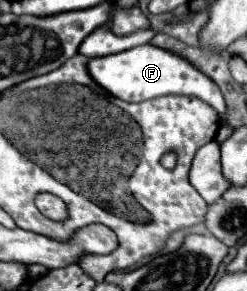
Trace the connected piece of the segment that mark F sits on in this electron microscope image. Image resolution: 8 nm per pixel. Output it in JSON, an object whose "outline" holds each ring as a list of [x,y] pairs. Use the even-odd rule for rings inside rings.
{"outline":[[[145,44],[145,46],[135,46],[127,52],[119,52],[119,54],[109,54],[105,58],[91,58],[87,64],[89,76],[103,88],[107,90],[111,96],[125,100],[125,102],[145,102],[151,98],[159,98],[159,96],[195,96],[205,100],[207,104],[211,104],[221,120],[225,122],[225,100],[223,94],[217,86],[213,86],[213,82],[201,74],[199,70],[195,70],[185,58],[161,50],[157,46]]]}

